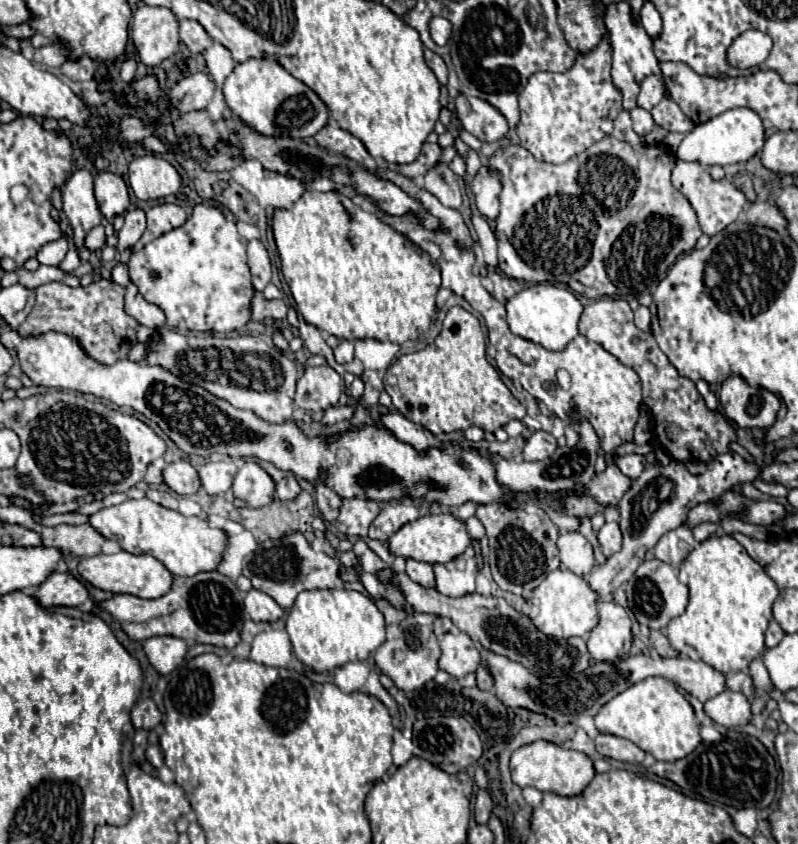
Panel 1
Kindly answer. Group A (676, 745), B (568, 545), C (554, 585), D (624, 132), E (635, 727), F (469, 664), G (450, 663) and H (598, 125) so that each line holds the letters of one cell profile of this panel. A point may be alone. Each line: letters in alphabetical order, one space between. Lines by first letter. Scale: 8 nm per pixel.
A E
B
C
D
F G
H

